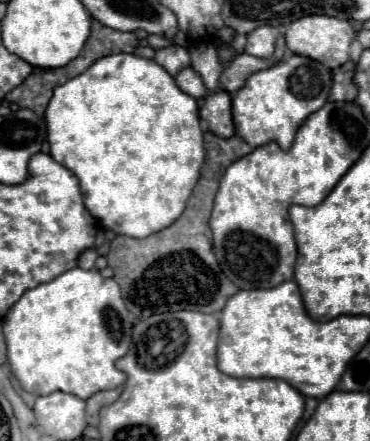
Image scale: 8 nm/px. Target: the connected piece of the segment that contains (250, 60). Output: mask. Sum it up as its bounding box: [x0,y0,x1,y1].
[221,36,285,92]

